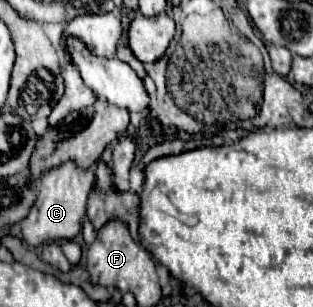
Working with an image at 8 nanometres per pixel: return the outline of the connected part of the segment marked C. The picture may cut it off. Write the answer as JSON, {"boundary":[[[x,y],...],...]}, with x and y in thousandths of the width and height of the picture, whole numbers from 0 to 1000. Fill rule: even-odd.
{"boundary":[[[335,485],[323,511],[284,547],[252,547],[240,528],[214,521],[188,534],[182,547],[150,554],[131,586],[118,586],[125,638],[112,671],[99,678],[93,704],[67,723],[67,756],[73,775],[93,801],[125,801],[157,782],[227,782],[252,762],[259,749],[259,717],[272,704],[272,664],[278,664],[278,632],[297,606],[304,586],[304,554],[316,528],[351,531],[358,508],[355,485]]]}

